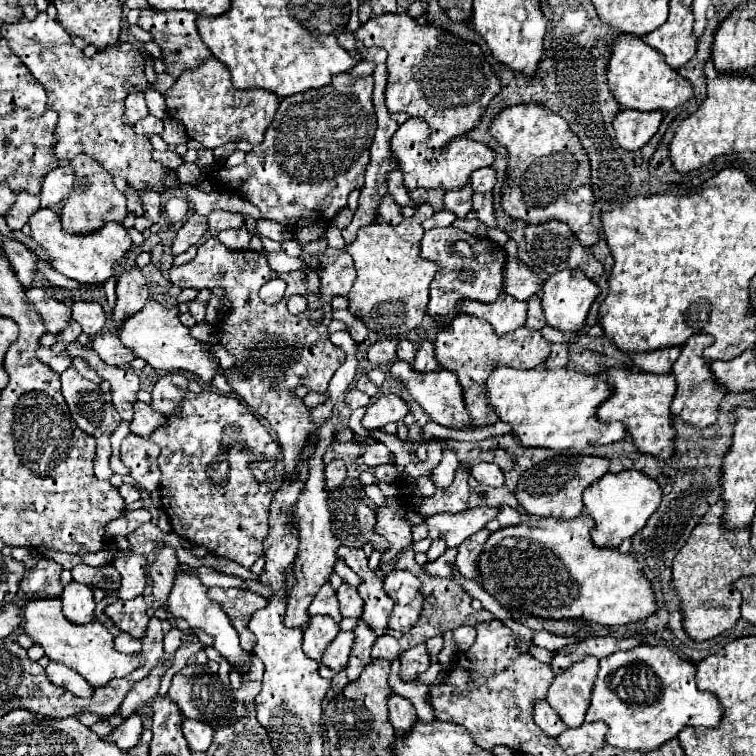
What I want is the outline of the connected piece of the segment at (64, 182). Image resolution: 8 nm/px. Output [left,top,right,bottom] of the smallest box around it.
[38,167,74,209]

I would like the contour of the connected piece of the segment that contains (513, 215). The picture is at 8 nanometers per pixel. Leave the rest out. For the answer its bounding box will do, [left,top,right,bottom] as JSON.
[490,103,598,247]

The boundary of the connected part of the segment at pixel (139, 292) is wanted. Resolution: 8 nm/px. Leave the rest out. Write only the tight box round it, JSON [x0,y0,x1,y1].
[114,265,148,327]

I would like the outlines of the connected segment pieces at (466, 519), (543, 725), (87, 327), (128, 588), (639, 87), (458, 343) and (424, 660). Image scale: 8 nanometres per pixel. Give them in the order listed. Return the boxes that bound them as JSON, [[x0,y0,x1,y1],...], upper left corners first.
[[426,507,498,547],[532,699,566,737],[72,301,106,337],[112,551,148,599],[608,35,692,113],[434,315,550,429],[400,643,430,681]]

